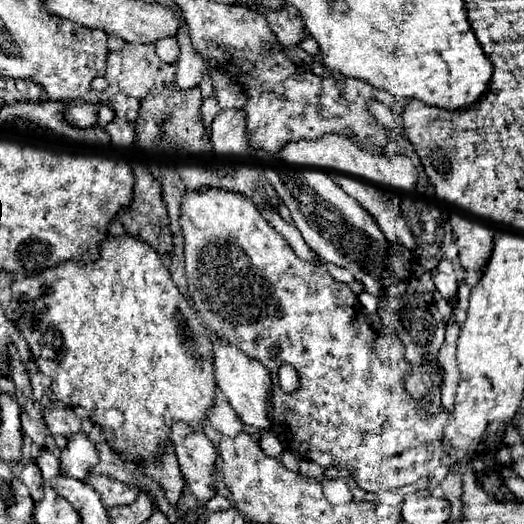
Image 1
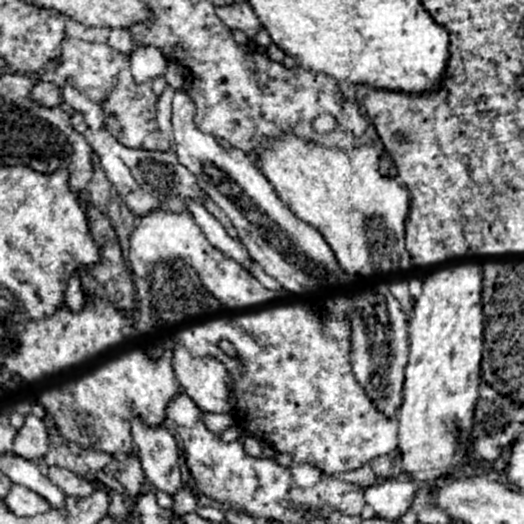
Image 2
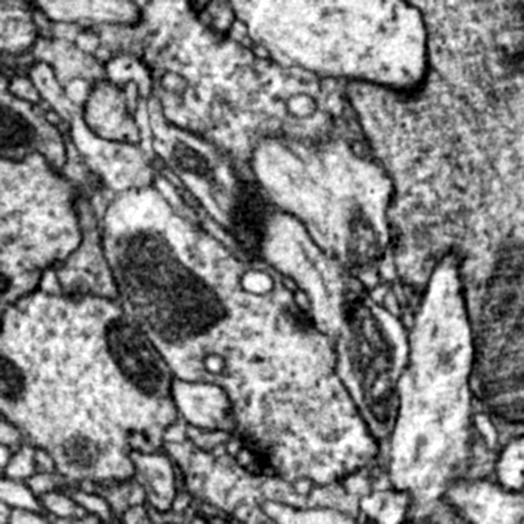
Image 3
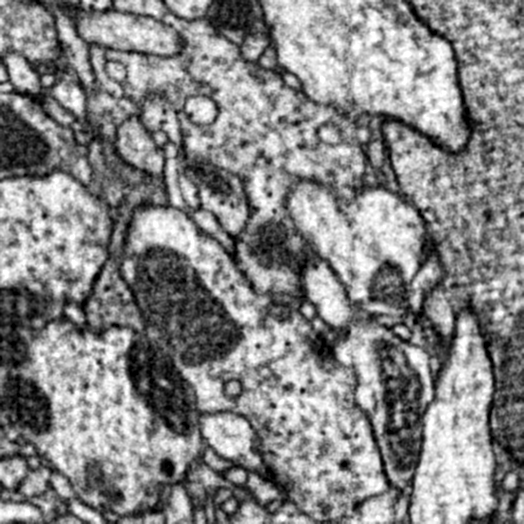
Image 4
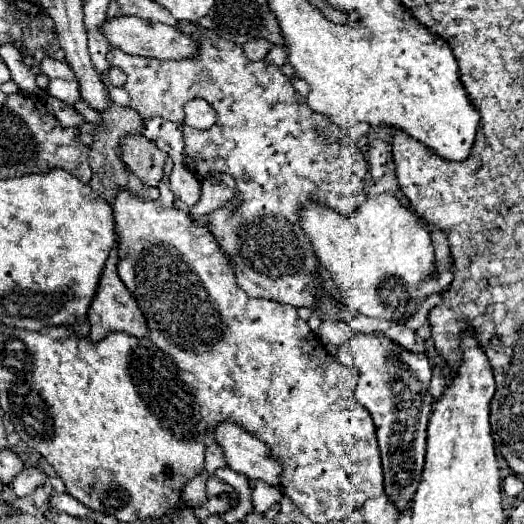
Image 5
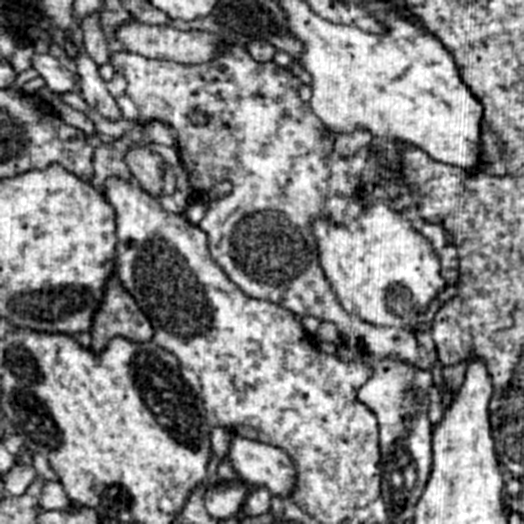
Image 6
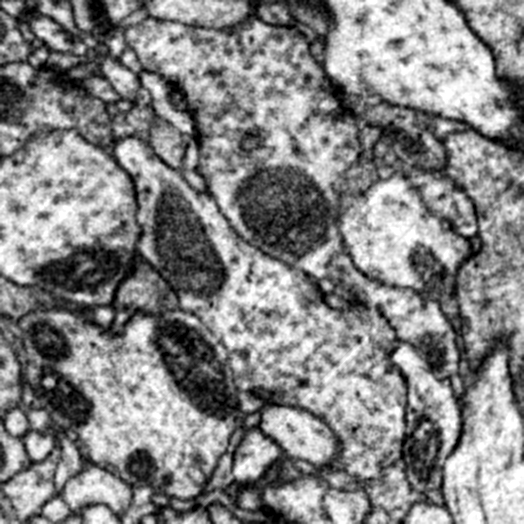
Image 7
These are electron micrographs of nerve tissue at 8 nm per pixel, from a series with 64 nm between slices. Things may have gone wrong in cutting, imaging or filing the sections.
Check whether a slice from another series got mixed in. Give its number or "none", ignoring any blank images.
none

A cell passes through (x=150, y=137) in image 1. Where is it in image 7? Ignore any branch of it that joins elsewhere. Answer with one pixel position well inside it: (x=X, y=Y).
(x=169, y=145)

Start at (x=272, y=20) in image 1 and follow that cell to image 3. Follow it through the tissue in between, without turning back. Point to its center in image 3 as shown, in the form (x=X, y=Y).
(x=223, y=17)

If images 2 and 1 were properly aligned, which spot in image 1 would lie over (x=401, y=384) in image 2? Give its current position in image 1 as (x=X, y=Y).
(x=445, y=407)

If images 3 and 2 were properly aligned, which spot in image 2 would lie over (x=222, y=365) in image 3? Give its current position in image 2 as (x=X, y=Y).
(x=232, y=350)

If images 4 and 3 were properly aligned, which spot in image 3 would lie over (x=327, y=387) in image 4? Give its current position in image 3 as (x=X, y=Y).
(x=306, y=359)

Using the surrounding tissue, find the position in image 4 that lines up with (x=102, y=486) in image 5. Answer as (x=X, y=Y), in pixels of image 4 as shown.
(x=102, y=486)

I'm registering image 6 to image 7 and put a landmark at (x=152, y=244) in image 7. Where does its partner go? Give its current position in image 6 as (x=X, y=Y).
(x=135, y=279)

